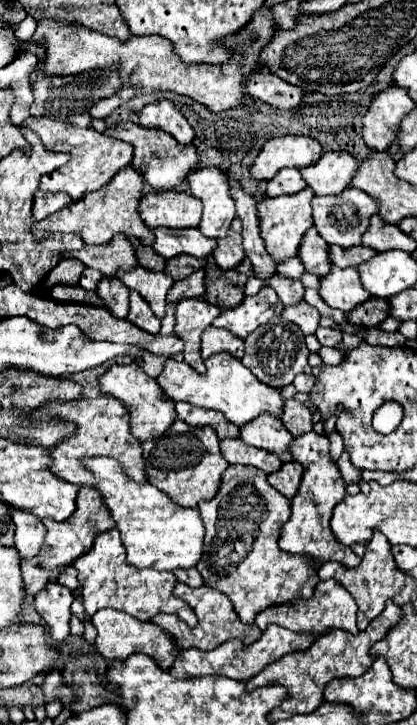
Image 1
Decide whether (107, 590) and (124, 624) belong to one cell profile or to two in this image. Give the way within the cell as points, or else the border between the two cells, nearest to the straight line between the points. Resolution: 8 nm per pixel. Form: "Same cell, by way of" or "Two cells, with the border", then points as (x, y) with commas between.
Two cells, with the border (94, 645), (96, 637), (98, 637), (98, 630), (92, 623), (92, 617), (100, 609), (117, 609), (132, 615), (132, 617), (140, 621), (152, 620)

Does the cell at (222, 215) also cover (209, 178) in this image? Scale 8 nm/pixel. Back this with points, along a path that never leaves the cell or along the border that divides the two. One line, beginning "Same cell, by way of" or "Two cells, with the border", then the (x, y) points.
Same cell, by way of (221, 196)

